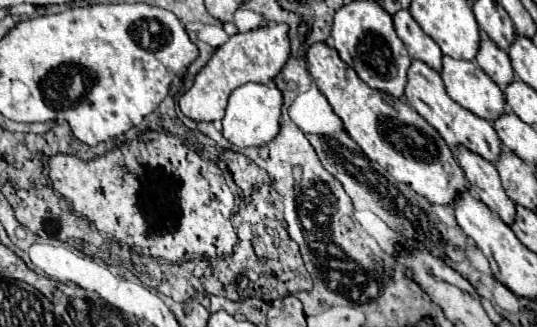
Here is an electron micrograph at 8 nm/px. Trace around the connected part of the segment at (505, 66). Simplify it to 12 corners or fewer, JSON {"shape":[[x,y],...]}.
{"shape":[[486,36],[476,62],[500,88],[514,82],[508,54]]}

